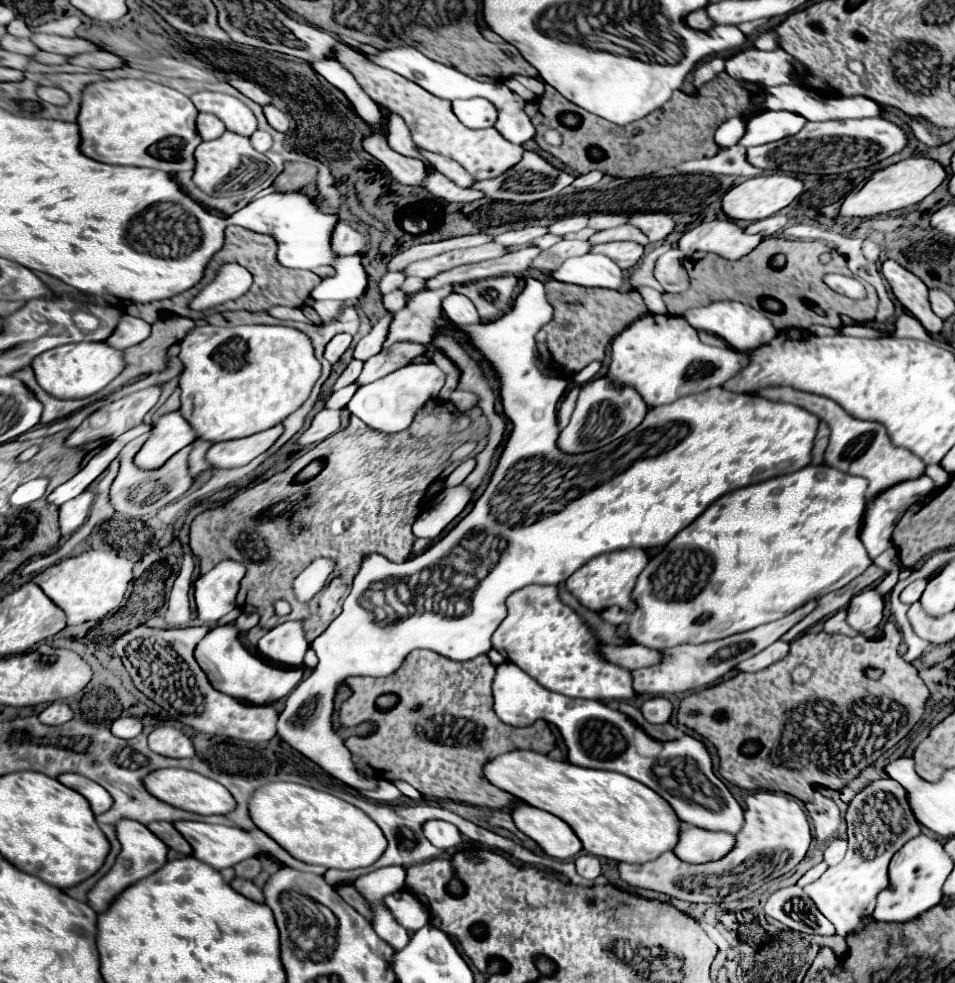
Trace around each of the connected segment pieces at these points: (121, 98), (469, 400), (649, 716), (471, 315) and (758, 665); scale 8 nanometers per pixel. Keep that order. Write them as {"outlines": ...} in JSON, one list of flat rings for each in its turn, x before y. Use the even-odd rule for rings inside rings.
{"outlines":[[[119,78,119,80,101,80,89,84,81,96,81,110,79,110,79,132,81,132,81,152,89,158,105,164,119,164,119,166,145,166,163,170,169,174,193,170,195,158,193,152,201,142,201,136,195,130,197,108,193,102,175,88,151,82,151,80,135,80,135,78]],[[457,390,457,392,451,394,451,402,453,402,461,412,465,412,465,410,469,410,471,406,477,404,477,396,471,394,471,392,461,392,461,390]],[[655,696,653,700,647,700,643,704,643,708,641,708,645,720,651,722,651,724,665,724,665,722,669,722,671,710,673,710,671,702,665,700,663,696]],[[451,294,443,298,443,312,445,316,449,316,453,322,457,324,477,324,479,314,475,310,475,304,471,304,471,300,463,294]],[[777,640,775,644,771,644,769,648,761,650,761,652,755,654,753,658,741,662,737,668,739,668,741,672,759,672,759,670,763,670,763,668,767,668,767,666,783,660,787,654,789,654,789,644,783,642,783,640]]]}

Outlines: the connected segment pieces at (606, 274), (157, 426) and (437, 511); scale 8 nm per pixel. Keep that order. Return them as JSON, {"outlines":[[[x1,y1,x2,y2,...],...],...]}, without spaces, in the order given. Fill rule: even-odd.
{"outlines":[[[585,254,565,260,555,272,549,274,553,280,571,282,579,286,597,286,619,290,623,284,623,272,603,254]],[[179,410,163,414,151,428,147,442,135,456,135,464,143,470,163,466,175,452,195,440,195,430,187,424]],[[465,486,447,488,443,492,441,500,431,510,425,510,423,514,419,514,419,518,413,524,413,534,417,538,435,540,445,530,445,526,463,512,463,508,467,506,469,500,471,500,469,488,465,488]]]}

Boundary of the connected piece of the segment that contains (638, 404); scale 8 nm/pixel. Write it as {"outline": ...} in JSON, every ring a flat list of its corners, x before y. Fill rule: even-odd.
{"outline":[[597,378,593,382,587,382,581,388,577,408,569,424,559,434,559,450,567,454,583,454,603,448,613,440,625,436,633,428,637,428,637,424,643,422,645,414,647,414,647,404,633,388,617,386,607,378]]}

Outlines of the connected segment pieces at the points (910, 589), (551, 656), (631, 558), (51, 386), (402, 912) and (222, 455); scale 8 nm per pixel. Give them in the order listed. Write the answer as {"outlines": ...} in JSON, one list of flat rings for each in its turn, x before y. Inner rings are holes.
{"outlines":[[[915,580,915,582,911,582,911,584,901,592,901,602,903,602,903,604,913,604,913,602,917,602,917,600,921,598,923,590,925,590,925,584,927,584,927,580]],[[529,584,507,598,507,618,493,634,493,648,509,662,517,664,541,686,571,698,589,700,629,700,635,692,631,688,631,672,605,662,599,652,599,640,587,624,559,600,557,586]],[[625,548,625,550,615,550,603,556,595,556,595,560,589,560,579,568,579,572,573,572,567,578,567,590,589,610,593,612,603,612,609,606,619,606,627,612,635,608,635,602,631,600,631,590,635,586,637,576,641,570,647,566,649,558,641,548]],[[79,342,79,344,67,344,57,346,53,350,47,350,39,354,33,360,33,370,37,384,55,398,85,398,101,388,105,388,113,378,117,378,125,366,123,352,117,348,111,348,105,342]],[[395,892,383,898,383,906,393,914,393,918,407,930,419,930,429,922,429,912,421,900,411,892]],[[277,424,275,428,269,428,267,432,259,432,255,436,211,444,205,458,215,468,245,466,247,462,257,458,261,452,265,452,269,446,273,446,281,434,283,434,283,424]]]}

